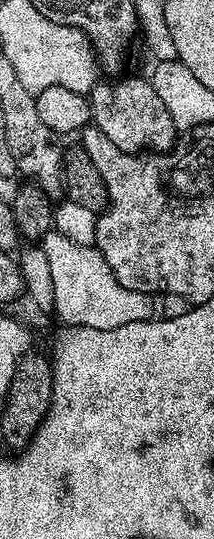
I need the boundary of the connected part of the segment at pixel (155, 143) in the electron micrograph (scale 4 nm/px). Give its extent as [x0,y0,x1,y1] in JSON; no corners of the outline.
[87,76,179,153]

